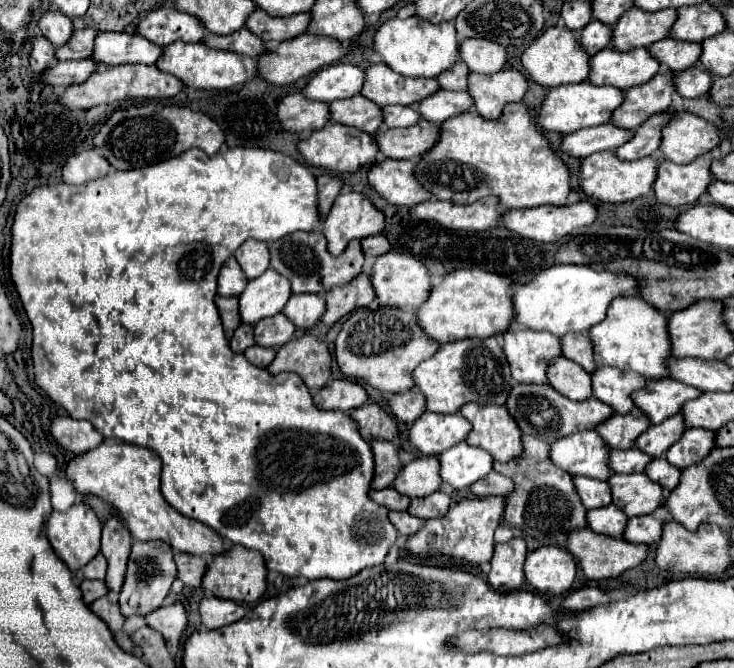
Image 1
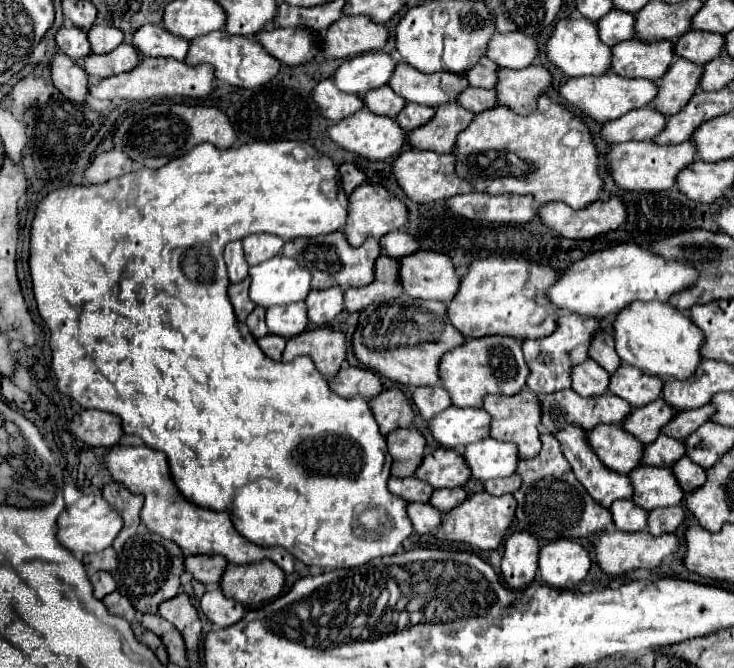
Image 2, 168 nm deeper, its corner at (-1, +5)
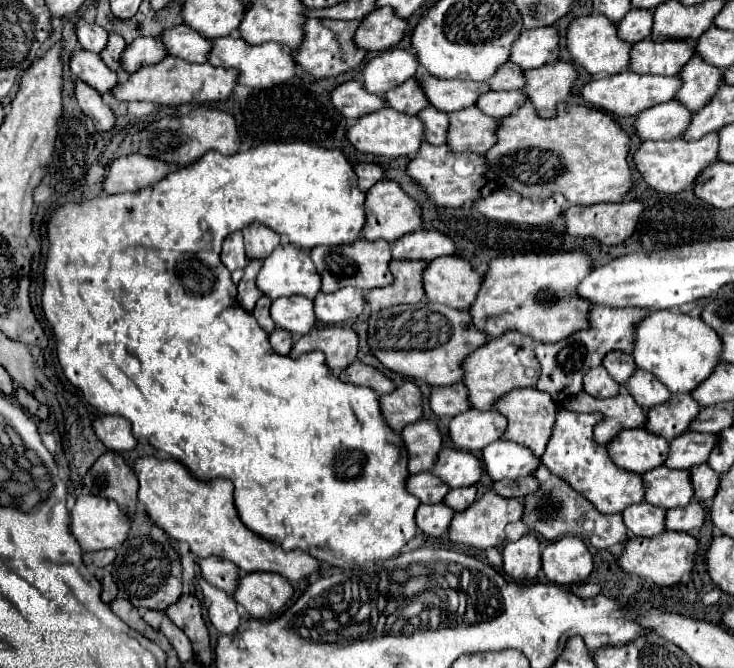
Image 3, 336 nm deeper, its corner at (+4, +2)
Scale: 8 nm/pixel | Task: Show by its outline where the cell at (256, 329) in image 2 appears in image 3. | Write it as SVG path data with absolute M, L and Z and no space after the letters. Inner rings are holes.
M263 295L263 297L257 301L255 309L253 309L253 317L257 319L257 323L261 325L261 329L263 329L267 335L271 335L271 333L275 331L273 319L269 317L269 305L271 305L269 297L265 297L265 295Z

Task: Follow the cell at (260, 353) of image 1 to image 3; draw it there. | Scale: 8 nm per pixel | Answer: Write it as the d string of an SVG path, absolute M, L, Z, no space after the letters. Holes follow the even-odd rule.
M275 329L273 335L269 335L269 343L271 343L271 349L275 353L289 355L291 345L293 345L293 339L291 339L291 335L285 329Z

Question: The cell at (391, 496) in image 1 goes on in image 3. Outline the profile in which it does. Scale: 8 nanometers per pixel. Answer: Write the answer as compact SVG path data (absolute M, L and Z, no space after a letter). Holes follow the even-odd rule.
M425 471L407 477L407 491L415 495L421 503L441 503L449 487L441 479L433 477L433 473Z

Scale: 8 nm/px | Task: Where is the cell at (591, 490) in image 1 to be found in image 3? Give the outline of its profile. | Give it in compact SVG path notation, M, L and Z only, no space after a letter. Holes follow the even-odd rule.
M559 407L553 433L541 461L547 465L551 473L569 481L569 485L573 485L573 489L585 495L601 513L621 513L627 505L643 501L643 483L641 475L621 471L619 467L615 467L605 451L605 445L593 441L593 425L599 419L601 415L597 413L587 415Z

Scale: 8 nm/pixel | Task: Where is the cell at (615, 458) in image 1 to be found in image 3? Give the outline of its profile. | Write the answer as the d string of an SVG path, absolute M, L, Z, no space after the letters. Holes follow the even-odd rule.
M685 431L669 443L669 455L665 459L665 467L689 469L691 465L705 463L715 445L717 445L717 435Z

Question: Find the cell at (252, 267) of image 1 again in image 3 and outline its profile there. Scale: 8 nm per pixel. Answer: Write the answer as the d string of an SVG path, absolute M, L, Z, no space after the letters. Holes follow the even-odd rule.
M247 225L243 231L245 239L245 253L253 259L267 259L273 249L279 245L279 235L271 229L265 229L265 225Z

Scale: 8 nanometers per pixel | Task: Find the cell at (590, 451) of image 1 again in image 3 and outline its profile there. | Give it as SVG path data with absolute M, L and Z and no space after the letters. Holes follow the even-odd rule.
M643 427L619 431L613 437L613 441L609 441L605 447L607 447L607 453L609 453L611 461L621 469L655 469L655 467L663 465L663 461L669 453L669 449L667 449L669 443L663 437L647 433Z

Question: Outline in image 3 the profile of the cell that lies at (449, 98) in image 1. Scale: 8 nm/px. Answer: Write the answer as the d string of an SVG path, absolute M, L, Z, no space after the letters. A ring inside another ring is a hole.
M487 91L477 99L477 107L495 119L507 117L509 113L517 111L521 103L525 103L525 95L523 91Z

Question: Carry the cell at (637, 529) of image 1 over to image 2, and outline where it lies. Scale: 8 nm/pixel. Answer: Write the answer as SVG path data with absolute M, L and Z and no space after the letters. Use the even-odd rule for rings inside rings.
M670 506L670 508L656 508L650 510L648 516L648 530L654 536L660 536L662 532L674 532L686 518L684 506Z

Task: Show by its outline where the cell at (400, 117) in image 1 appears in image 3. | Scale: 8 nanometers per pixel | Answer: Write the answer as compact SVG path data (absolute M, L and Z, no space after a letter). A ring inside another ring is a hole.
M425 107L417 117L423 121L423 141L431 145L443 145L447 137L447 127L449 127L449 117L443 111L437 111L433 107Z

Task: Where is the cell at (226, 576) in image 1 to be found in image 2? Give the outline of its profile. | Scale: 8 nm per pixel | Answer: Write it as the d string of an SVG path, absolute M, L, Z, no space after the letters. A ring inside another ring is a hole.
M272 560L234 566L228 564L220 588L226 598L234 598L244 606L258 608L260 602L272 602L284 590L284 572Z

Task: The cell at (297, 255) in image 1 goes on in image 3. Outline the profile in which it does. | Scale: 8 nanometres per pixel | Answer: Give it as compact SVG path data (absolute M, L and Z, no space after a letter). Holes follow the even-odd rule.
M357 239L355 243L333 245L333 247L317 245L317 247L309 249L309 257L321 275L323 293L333 293L343 287L357 287L357 289L369 291L375 287L385 287L393 279L393 277L389 277L389 269L387 269L387 265L391 261L391 249L389 249L389 243L383 239L377 239L371 243Z

